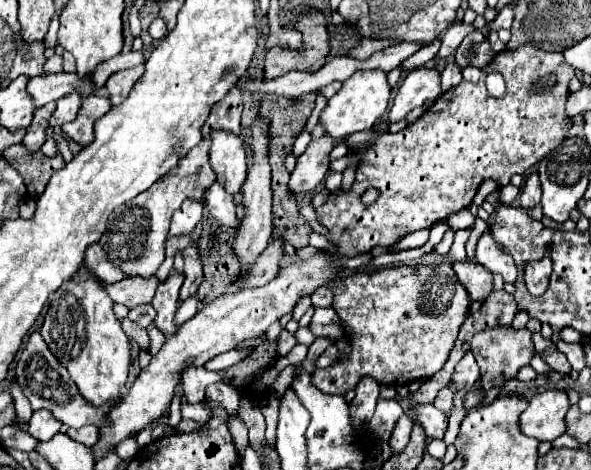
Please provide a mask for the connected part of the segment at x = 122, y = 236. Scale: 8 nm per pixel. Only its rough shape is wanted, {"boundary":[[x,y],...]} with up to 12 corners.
{"boundary":[[204,138],[112,214],[100,246],[130,276],[156,274],[174,210],[216,180]]}

